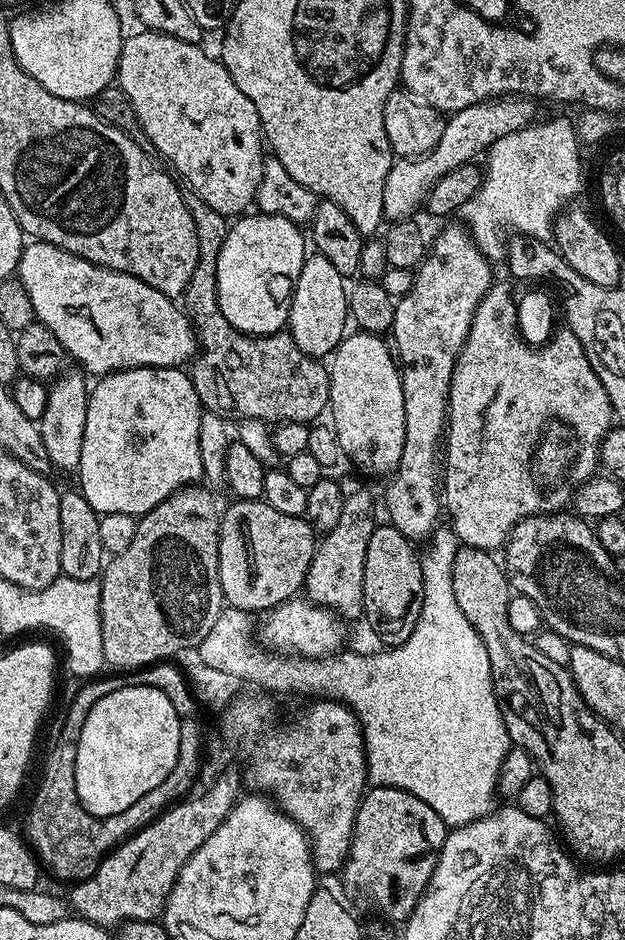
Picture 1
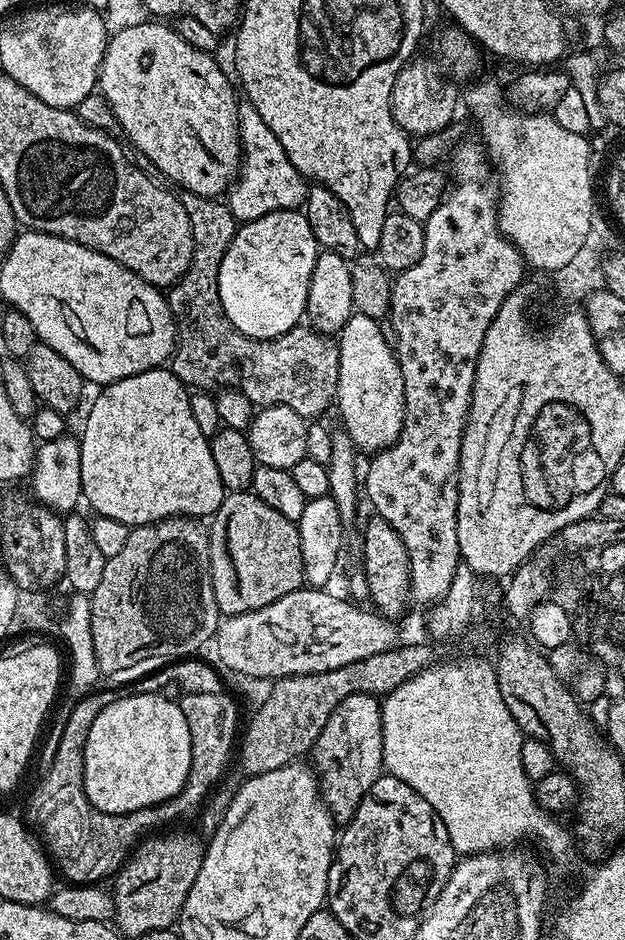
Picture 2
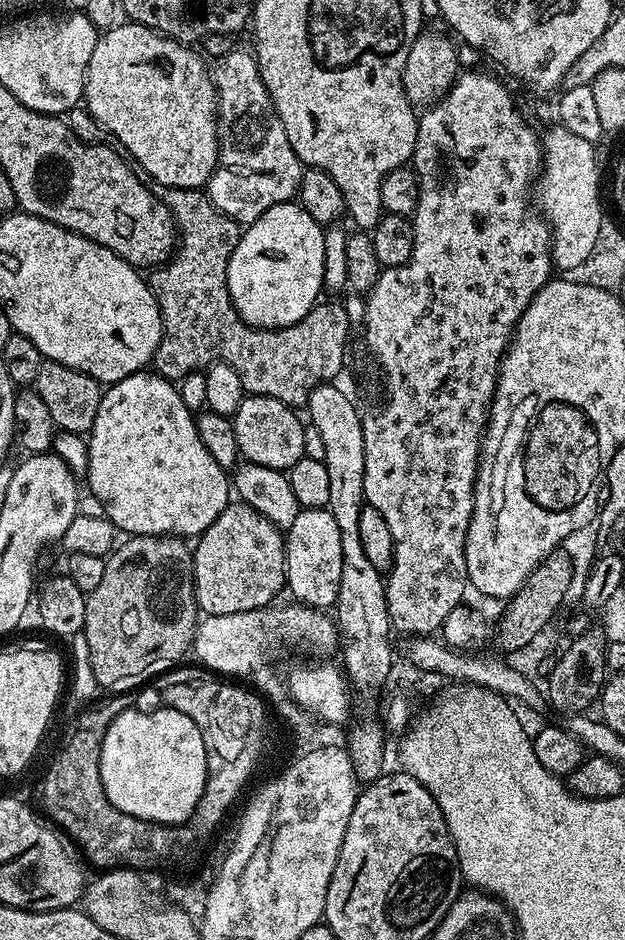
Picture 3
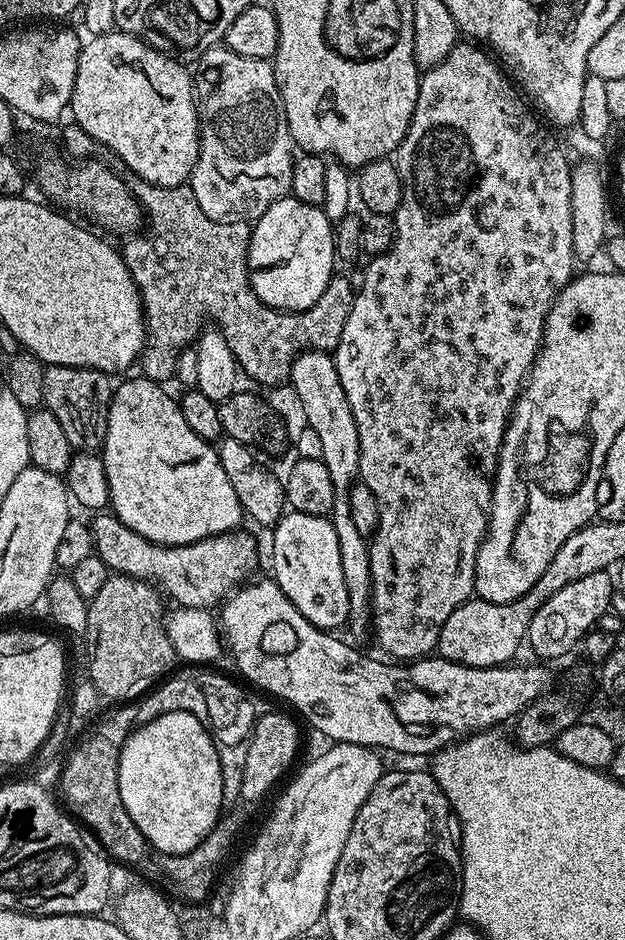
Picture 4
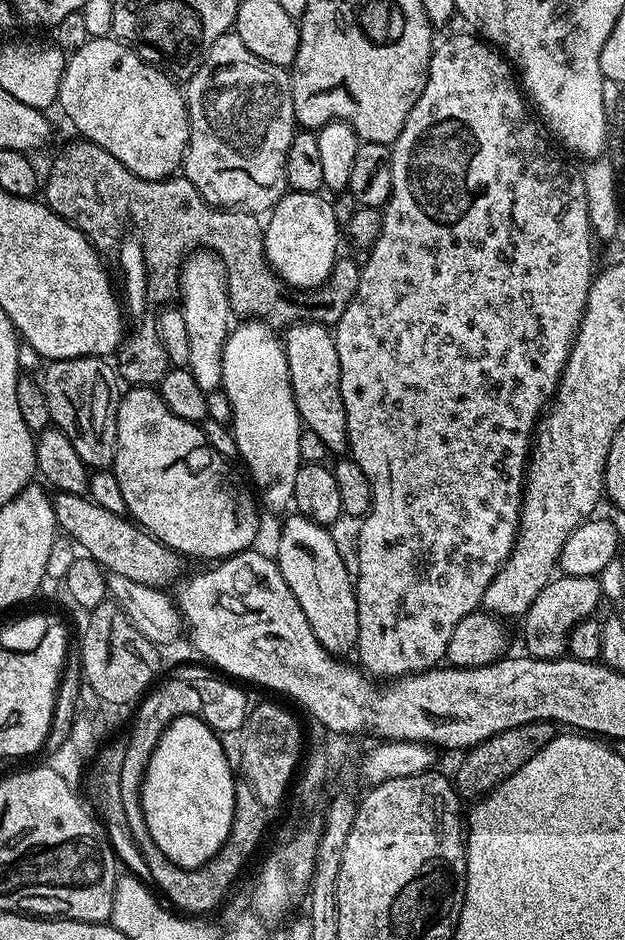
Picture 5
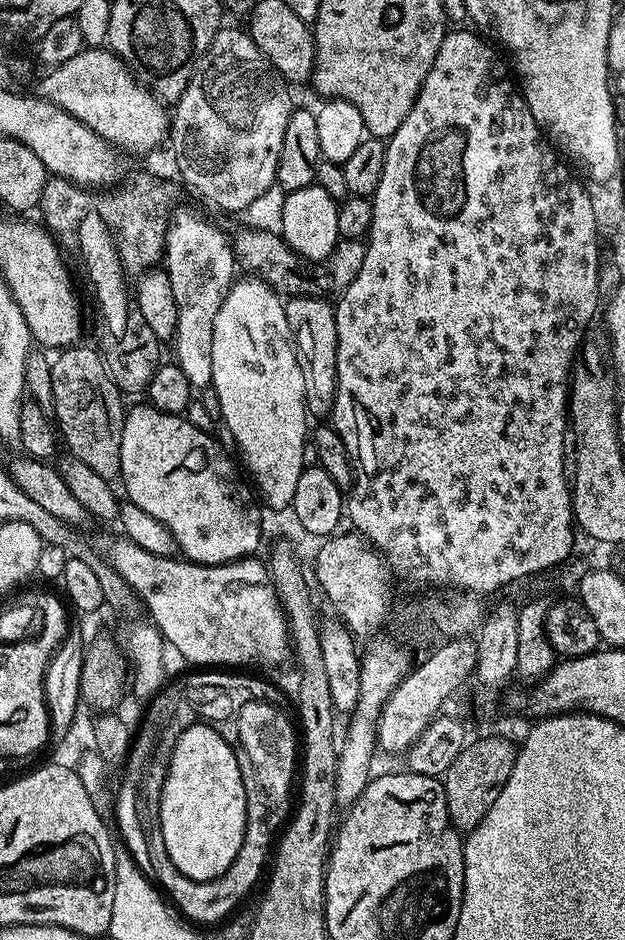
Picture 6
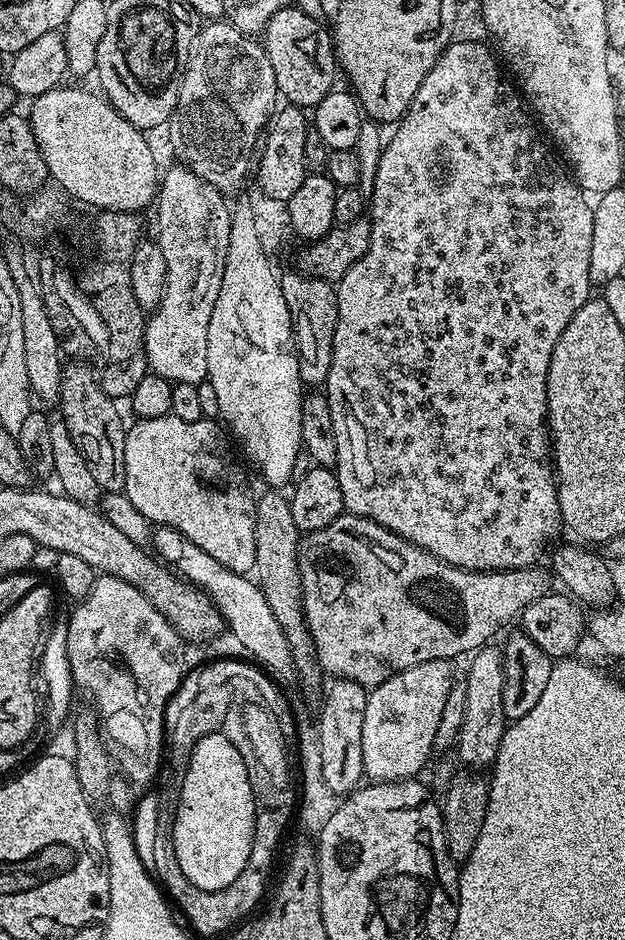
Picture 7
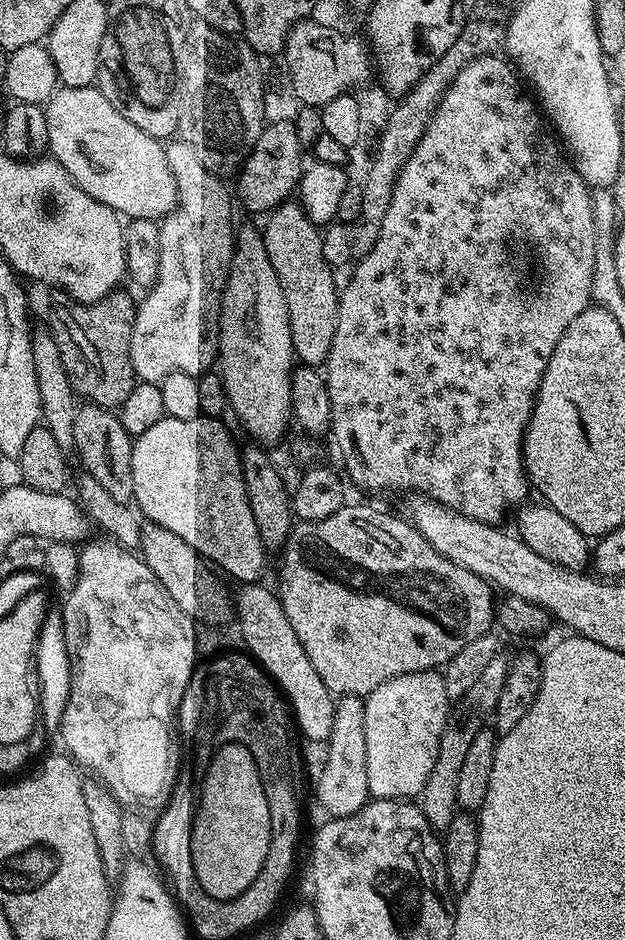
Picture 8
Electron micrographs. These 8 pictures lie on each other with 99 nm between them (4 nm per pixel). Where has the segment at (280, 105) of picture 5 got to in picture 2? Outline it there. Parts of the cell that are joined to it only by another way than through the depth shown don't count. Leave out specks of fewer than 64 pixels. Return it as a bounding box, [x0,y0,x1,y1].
[226,102,309,221]

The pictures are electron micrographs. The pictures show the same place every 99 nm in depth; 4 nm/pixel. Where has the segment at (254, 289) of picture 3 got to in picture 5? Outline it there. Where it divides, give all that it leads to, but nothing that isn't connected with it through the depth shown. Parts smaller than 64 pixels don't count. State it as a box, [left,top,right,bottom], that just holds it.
[264,192,342,290]

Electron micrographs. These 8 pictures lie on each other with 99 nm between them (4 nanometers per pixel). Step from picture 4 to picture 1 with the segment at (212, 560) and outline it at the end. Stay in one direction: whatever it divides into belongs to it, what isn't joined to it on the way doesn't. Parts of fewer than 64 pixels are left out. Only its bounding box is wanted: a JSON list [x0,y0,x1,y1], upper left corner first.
[218,498,318,614]

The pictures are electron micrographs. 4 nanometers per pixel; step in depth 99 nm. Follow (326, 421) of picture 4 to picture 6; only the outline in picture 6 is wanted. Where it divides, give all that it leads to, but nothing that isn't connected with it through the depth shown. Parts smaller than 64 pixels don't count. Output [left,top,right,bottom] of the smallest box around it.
[284,294,338,418]

